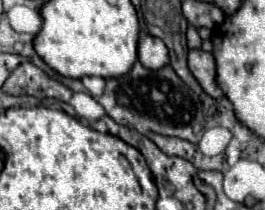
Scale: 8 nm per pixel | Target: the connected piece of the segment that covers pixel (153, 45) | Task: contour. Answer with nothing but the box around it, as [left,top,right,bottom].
[138,36,168,70]

